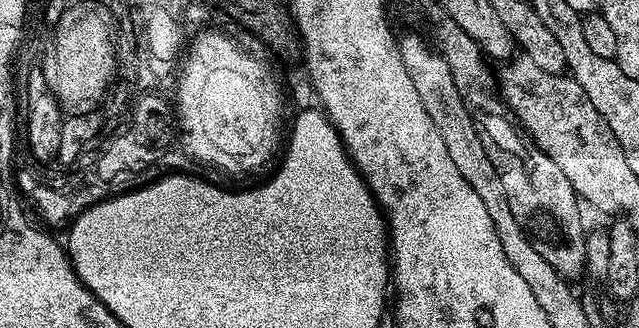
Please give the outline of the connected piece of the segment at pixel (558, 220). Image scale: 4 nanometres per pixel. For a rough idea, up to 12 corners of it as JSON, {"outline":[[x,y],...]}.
{"outline":[[524,132],[487,147],[511,215],[562,277],[587,265],[577,193]]}

